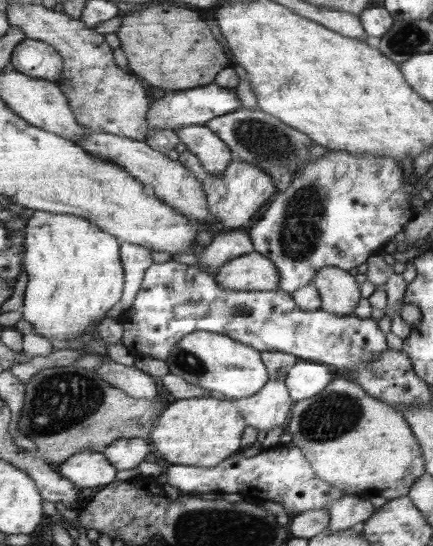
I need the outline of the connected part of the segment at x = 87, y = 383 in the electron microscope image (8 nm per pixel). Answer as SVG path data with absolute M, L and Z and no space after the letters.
M76 364L41 369L25 385L18 430L28 435L40 454L56 468L70 456L86 450L103 452L113 441L144 438L159 424L171 399L160 393L155 399L135 398L110 385L96 372Z

